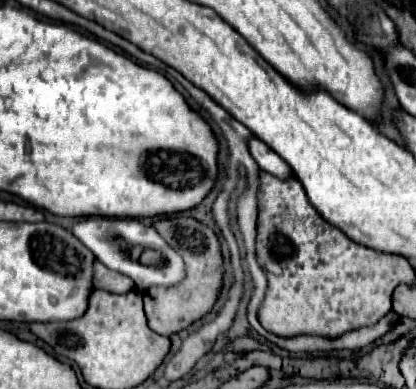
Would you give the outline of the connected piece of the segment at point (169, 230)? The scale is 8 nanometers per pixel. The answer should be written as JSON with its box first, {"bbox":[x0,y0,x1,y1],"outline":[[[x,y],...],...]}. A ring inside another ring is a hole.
{"bbox":[143,216,225,336],"outline":[[[173,216],[155,222],[153,228],[169,242],[169,246],[173,246],[185,258],[185,266],[187,266],[187,276],[185,282],[181,282],[181,286],[173,286],[173,288],[155,286],[153,290],[147,290],[143,294],[149,328],[155,330],[157,334],[171,336],[189,328],[193,322],[205,318],[215,306],[219,292],[223,288],[223,274],[225,274],[223,254],[217,234],[193,218]]]}

